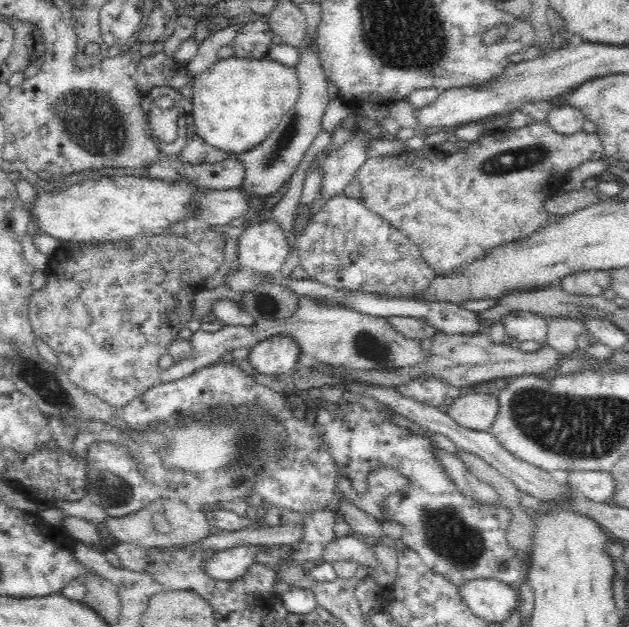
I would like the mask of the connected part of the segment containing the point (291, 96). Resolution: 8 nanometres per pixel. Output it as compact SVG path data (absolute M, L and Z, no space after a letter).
M234 55L218 59L196 78L193 85L193 119L196 131L206 144L226 150L232 155L252 150L262 140L266 140L266 136L280 124L283 116L295 106L299 92L296 67L286 66L268 56L258 60Z

